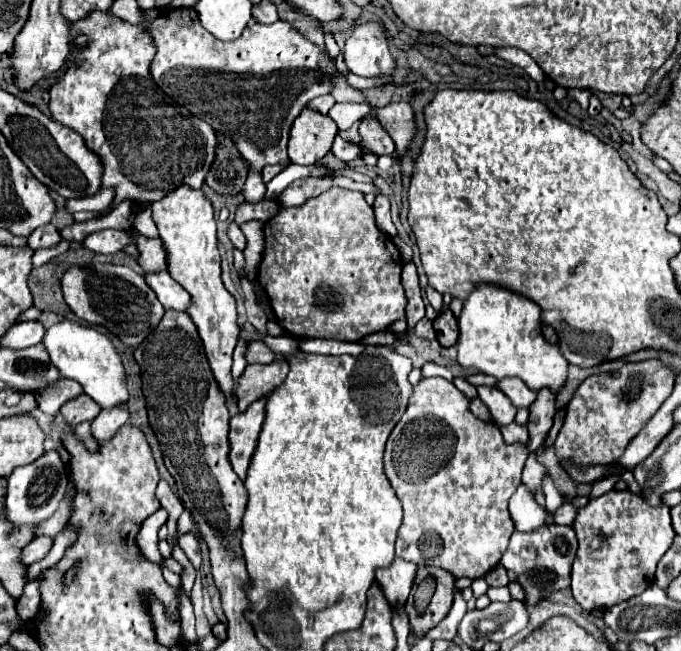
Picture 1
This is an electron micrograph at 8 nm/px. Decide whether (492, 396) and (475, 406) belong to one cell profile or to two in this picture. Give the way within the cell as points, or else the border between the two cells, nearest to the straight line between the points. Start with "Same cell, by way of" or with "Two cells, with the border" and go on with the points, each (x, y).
Two cells, with the border (478, 397), (485, 403), (485, 406), (490, 410), (490, 413), (493, 417), (493, 422)

